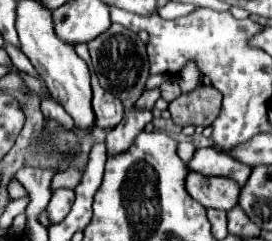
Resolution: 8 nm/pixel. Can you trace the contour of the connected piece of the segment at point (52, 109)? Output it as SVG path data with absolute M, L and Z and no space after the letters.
M45 99L45 101L41 101L41 111L43 111L43 115L45 117L49 117L49 119L55 119L57 123L61 123L61 125L65 125L65 129L75 129L75 125L73 125L73 119L65 113L65 109L61 107L61 105L57 105L55 101L51 101L51 99Z

